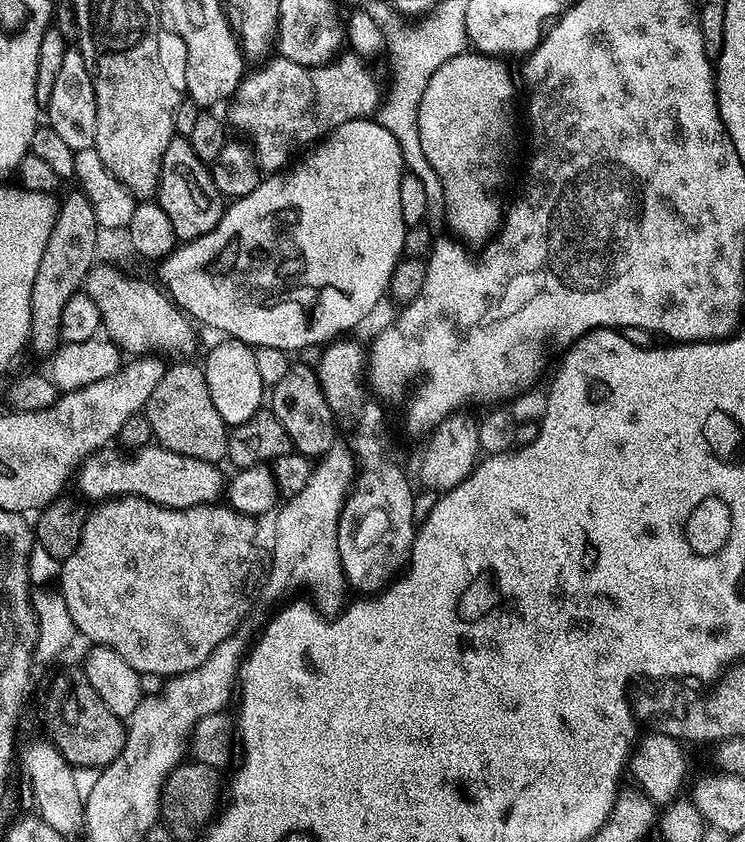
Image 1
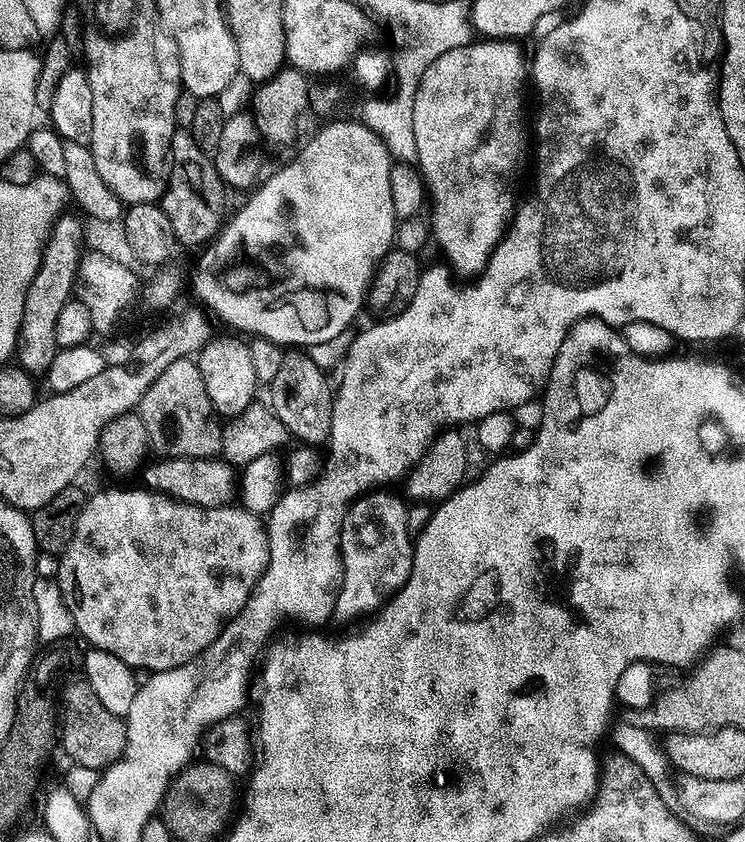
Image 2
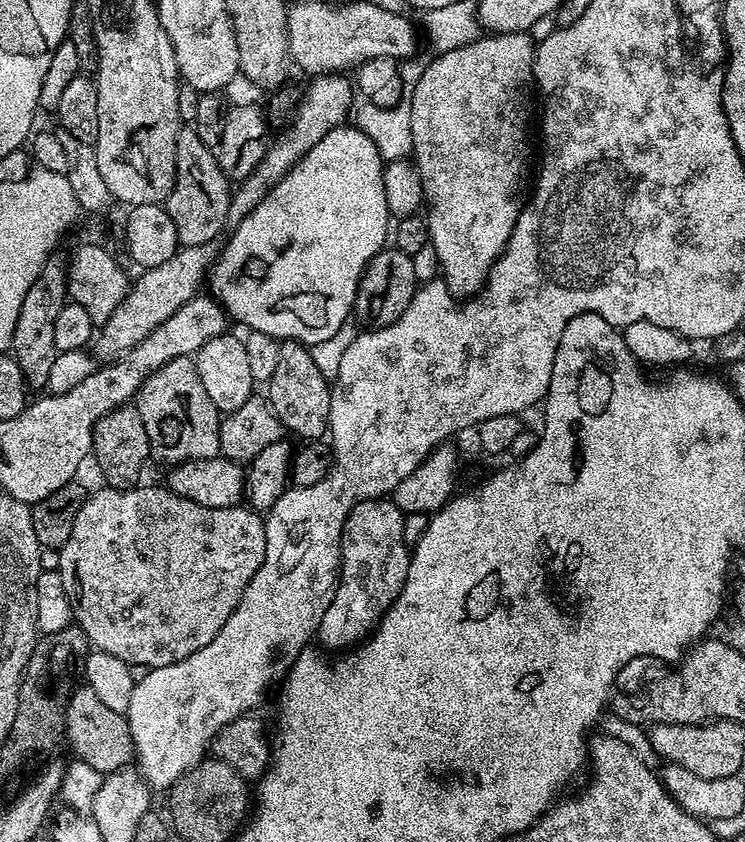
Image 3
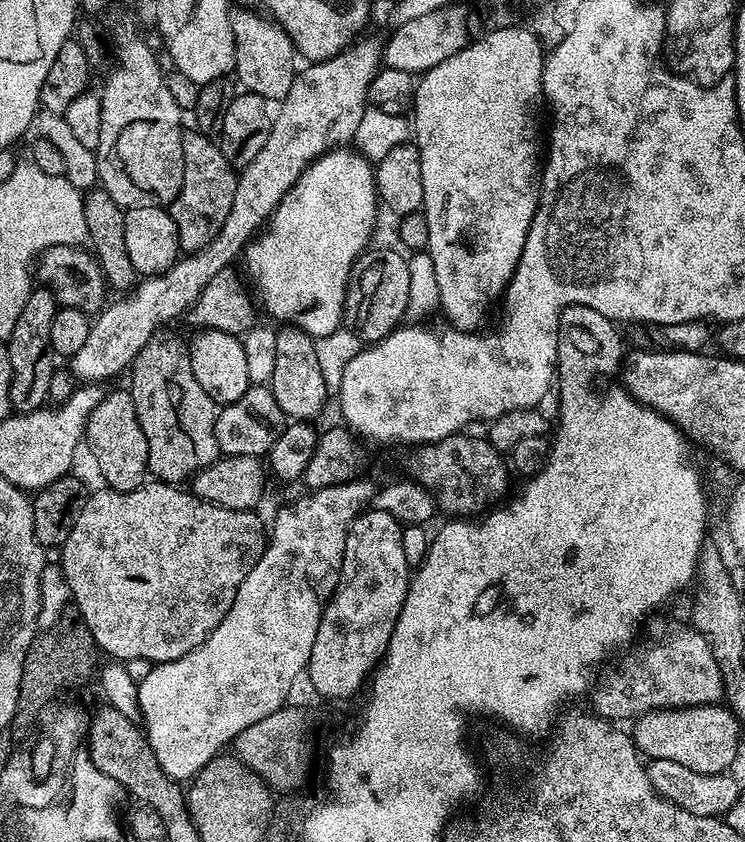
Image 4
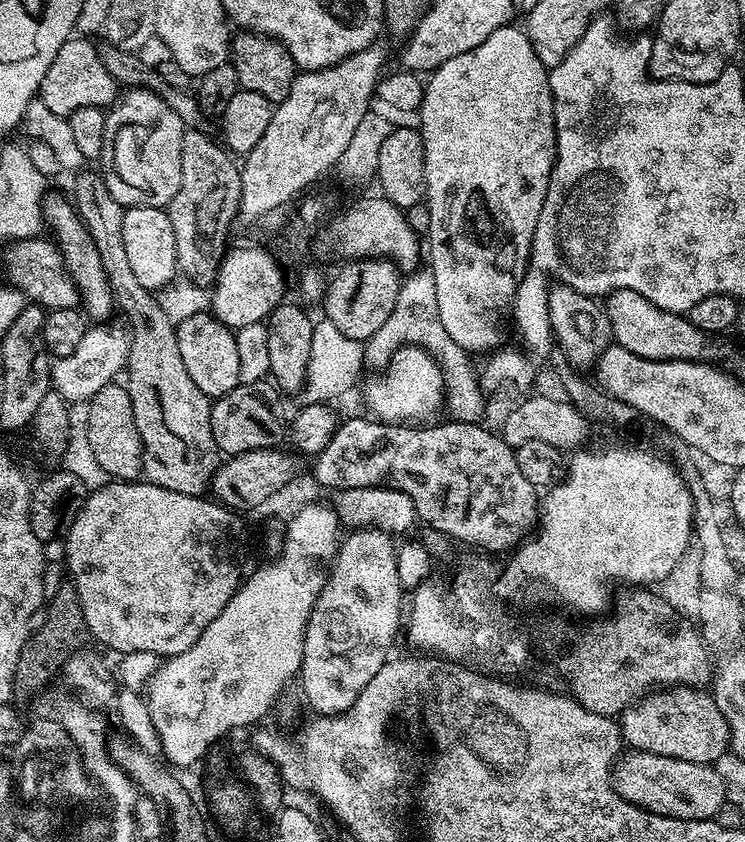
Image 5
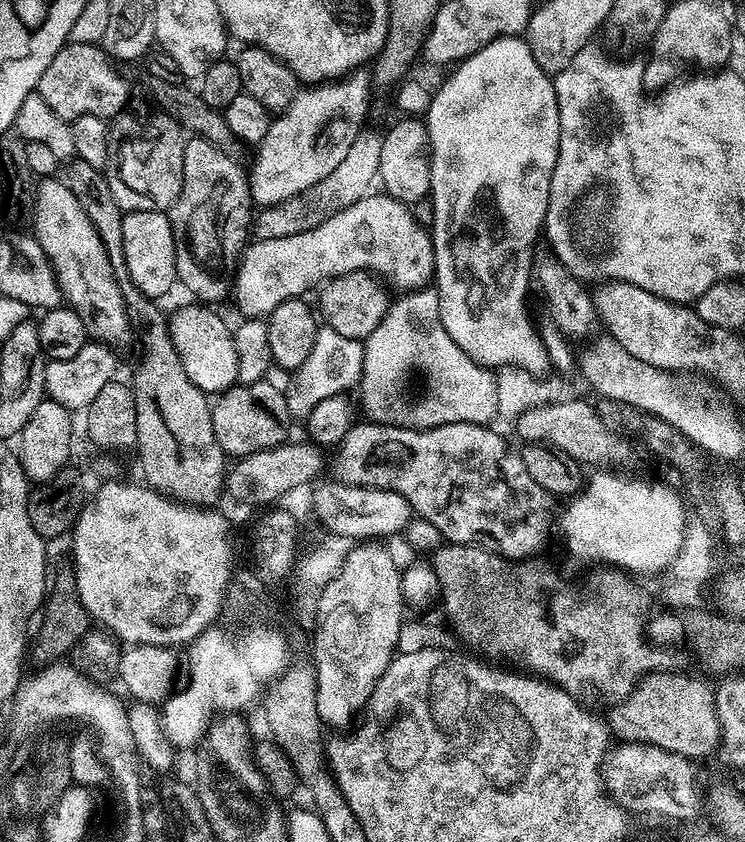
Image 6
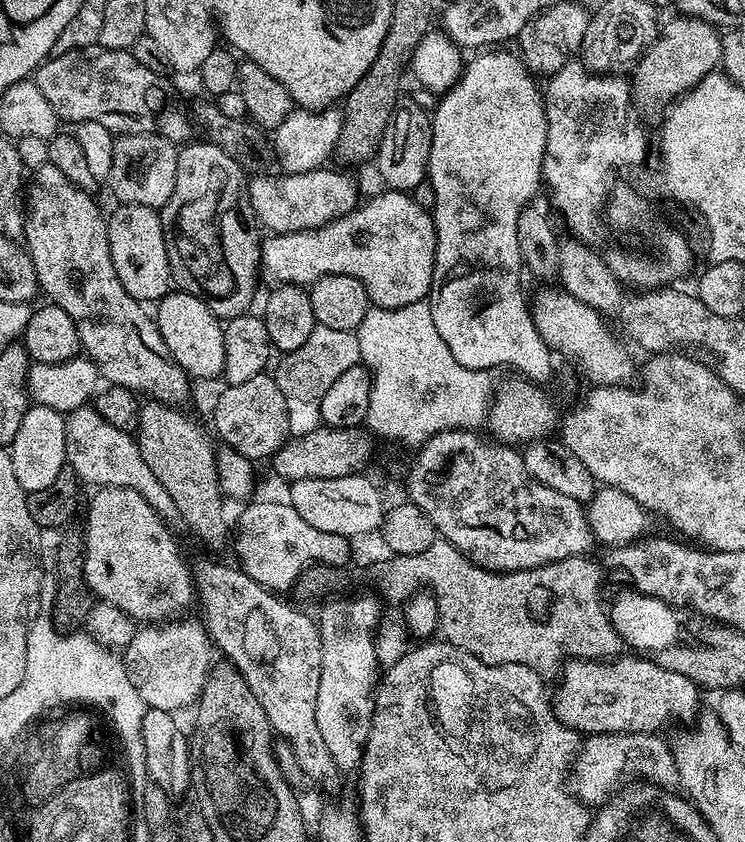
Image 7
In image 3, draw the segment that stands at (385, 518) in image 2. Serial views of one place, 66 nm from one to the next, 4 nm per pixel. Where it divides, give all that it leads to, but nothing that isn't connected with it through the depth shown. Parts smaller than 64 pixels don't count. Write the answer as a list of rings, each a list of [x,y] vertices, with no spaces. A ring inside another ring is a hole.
[[[388,498],[363,500],[358,506],[354,506],[354,510],[350,510],[340,539],[340,582],[336,585],[334,602],[330,602],[330,610],[326,610],[318,629],[318,640],[325,644],[325,649],[348,650],[367,640],[379,624],[381,616],[398,598],[408,577],[410,559],[410,545],[404,541],[404,518],[405,513]]]

